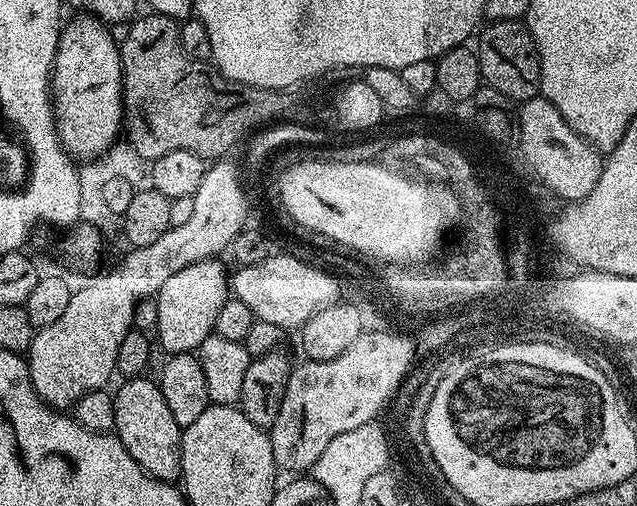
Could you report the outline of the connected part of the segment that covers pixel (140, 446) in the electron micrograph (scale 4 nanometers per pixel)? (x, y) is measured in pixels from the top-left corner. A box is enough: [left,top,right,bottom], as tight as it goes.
[114,377,180,483]

